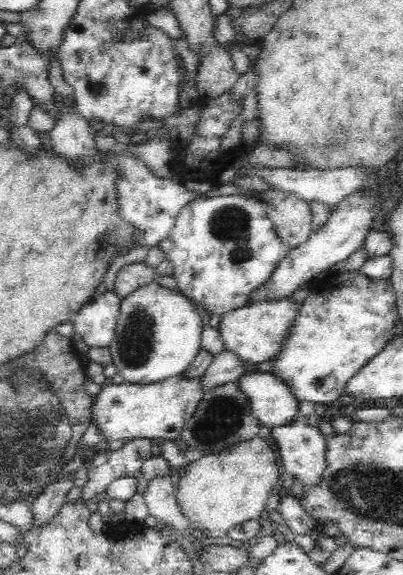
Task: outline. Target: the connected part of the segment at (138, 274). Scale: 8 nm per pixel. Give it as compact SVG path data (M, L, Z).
M143 262L125 264L115 273L111 292L121 300L139 286L154 282L154 272L155 268L146 266Z

